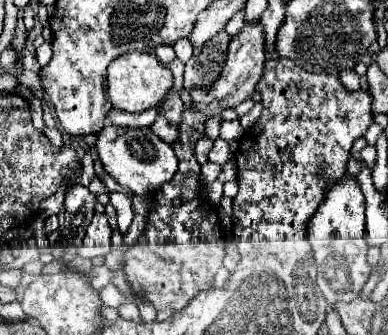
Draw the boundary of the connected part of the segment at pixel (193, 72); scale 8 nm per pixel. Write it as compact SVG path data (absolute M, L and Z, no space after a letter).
M220 31L216 37L212 37L204 47L196 47L192 59L186 63L184 71L184 87L206 87L220 75L224 59L228 55L228 43L230 35L226 31Z

